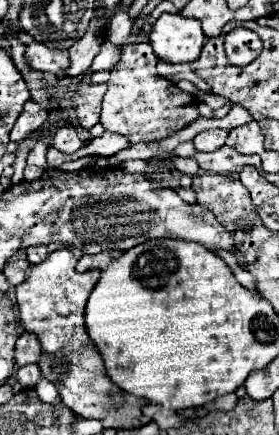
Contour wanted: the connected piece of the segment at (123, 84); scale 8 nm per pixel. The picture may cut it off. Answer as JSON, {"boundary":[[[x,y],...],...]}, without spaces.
{"boundary":[[[148,42],[120,46],[120,60],[110,70],[108,92],[102,100],[100,124],[108,132],[122,134],[130,144],[152,144],[186,128],[200,118],[198,100],[180,90],[174,82],[157,76],[154,69],[159,59]]]}

